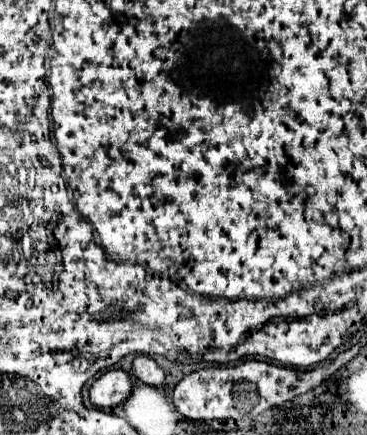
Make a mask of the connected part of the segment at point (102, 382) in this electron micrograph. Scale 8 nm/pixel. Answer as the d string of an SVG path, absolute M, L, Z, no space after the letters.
M107 371L89 389L89 401L97 409L117 407L125 403L131 393L131 379L125 371Z

